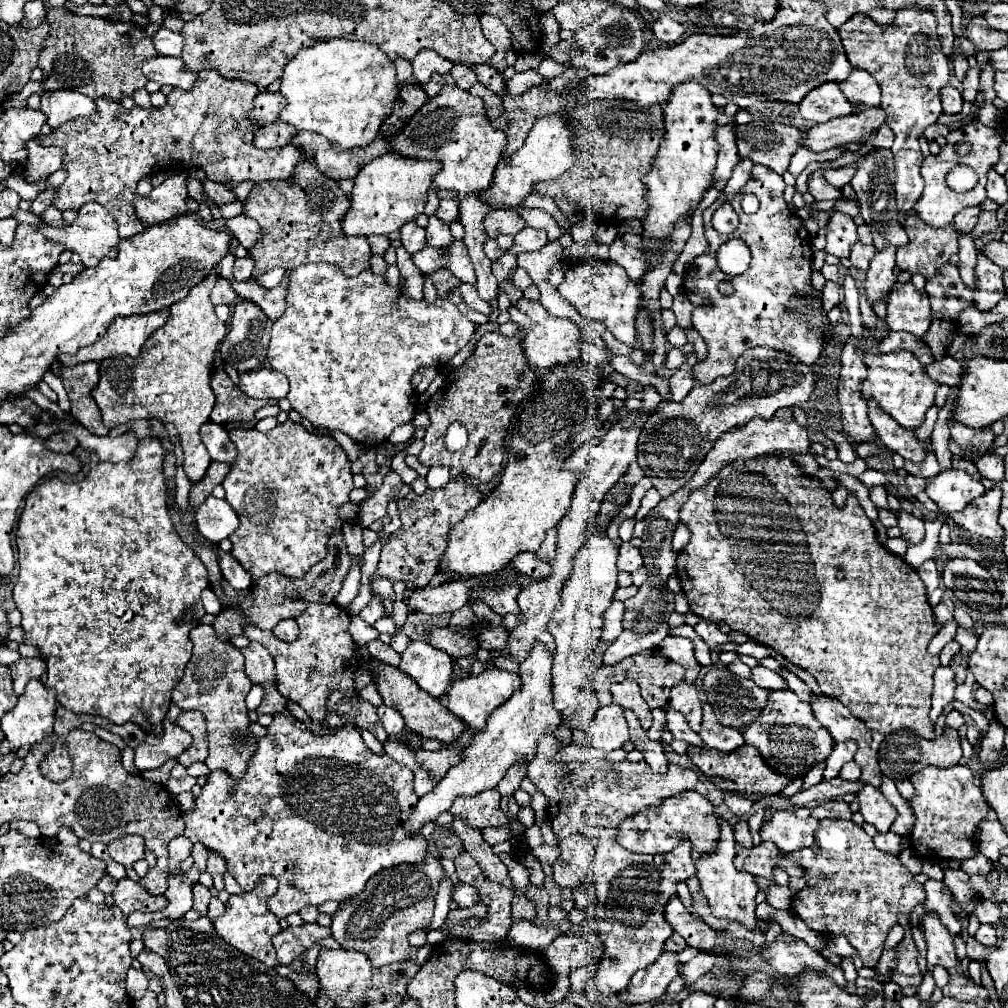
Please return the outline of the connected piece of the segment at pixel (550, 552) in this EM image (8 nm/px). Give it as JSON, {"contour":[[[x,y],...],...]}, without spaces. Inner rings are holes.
{"contour":[[[551,528],[541,544],[541,548],[537,550],[537,556],[545,562],[551,562],[555,558],[555,552],[557,552],[557,530]]]}

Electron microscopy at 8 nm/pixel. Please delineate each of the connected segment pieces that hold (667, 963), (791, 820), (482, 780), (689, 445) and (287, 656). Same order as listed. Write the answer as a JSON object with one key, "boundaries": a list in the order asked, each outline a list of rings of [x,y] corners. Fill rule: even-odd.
{"boundaries":[[[[663,952],[657,962],[649,964],[649,968],[637,970],[629,986],[617,994],[619,1000],[625,1004],[643,1004],[653,1002],[661,994],[665,994],[669,982],[677,976],[675,956],[675,952]]],[[[779,810],[771,818],[765,818],[759,836],[761,840],[773,842],[783,854],[789,854],[793,850],[801,850],[805,846],[813,846],[815,830],[819,820],[813,820],[811,816],[801,820],[791,810]]],[[[539,644],[533,646],[533,652],[519,666],[521,688],[511,696],[501,708],[497,708],[487,726],[481,732],[475,732],[469,744],[463,748],[463,758],[459,764],[451,766],[447,776],[423,798],[419,798],[415,812],[405,822],[405,830],[409,834],[417,834],[427,822],[437,820],[441,812],[447,812],[457,796],[477,796],[485,790],[491,790],[505,776],[509,766],[513,766],[521,758],[533,758],[537,754],[537,744],[543,734],[551,734],[561,724],[561,714],[553,708],[551,694],[551,664],[553,656],[545,652]]],[[[769,346],[743,352],[731,376],[717,378],[709,386],[695,386],[681,402],[661,402],[655,414],[647,418],[639,434],[639,464],[645,476],[661,496],[671,496],[693,476],[721,434],[755,416],[769,420],[779,408],[807,402],[821,378],[819,366],[789,364],[787,372],[785,354]]],[[[309,604],[303,614],[297,618],[299,636],[293,642],[281,642],[273,632],[265,632],[259,628],[245,628],[245,636],[263,644],[275,660],[275,678],[277,690],[287,698],[297,702],[313,722],[323,722],[327,716],[327,700],[329,694],[339,690],[359,692],[355,688],[355,672],[357,672],[357,644],[349,634],[349,614],[345,608],[337,604]],[[349,666],[355,666],[355,672],[347,672]]]]}

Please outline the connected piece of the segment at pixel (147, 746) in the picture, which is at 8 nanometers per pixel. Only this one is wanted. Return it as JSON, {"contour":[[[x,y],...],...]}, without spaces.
{"contour":[[[163,720],[163,734],[147,734],[147,740],[135,748],[135,766],[145,770],[155,770],[163,766],[169,758],[177,760],[191,746],[189,732],[181,730],[177,724]]]}

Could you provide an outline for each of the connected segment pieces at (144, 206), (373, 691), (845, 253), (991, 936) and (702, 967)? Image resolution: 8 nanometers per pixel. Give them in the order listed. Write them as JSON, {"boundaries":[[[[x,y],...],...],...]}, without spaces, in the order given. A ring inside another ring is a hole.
{"boundaries":[[[[179,172],[179,176],[169,176],[161,186],[153,188],[149,198],[137,196],[133,206],[139,220],[145,226],[155,226],[187,214],[187,178],[187,172]]],[[[369,684],[369,686],[367,686],[367,688],[363,688],[359,694],[361,694],[361,698],[365,698],[367,702],[371,702],[375,708],[379,708],[379,706],[383,704],[381,694],[377,692],[377,686],[375,686],[375,684]]],[[[831,214],[827,224],[825,252],[837,258],[849,258],[849,248],[857,242],[857,226],[847,214]]],[[[981,924],[979,930],[977,930],[973,936],[975,936],[983,946],[987,946],[987,948],[993,948],[993,946],[999,942],[995,926],[987,926],[987,924]]],[[[699,954],[699,956],[695,956],[693,960],[689,960],[689,962],[683,962],[681,966],[679,966],[679,976],[683,978],[683,986],[685,988],[689,988],[689,986],[693,986],[695,982],[697,982],[697,978],[701,978],[703,974],[707,974],[709,970],[711,970],[711,966],[713,964],[717,964],[717,962],[721,962],[721,956],[717,956],[717,954]]]]}

